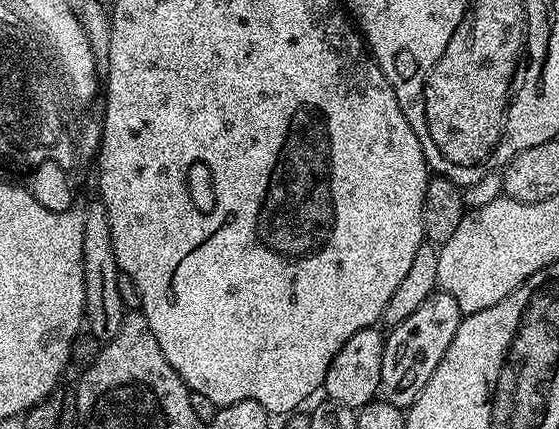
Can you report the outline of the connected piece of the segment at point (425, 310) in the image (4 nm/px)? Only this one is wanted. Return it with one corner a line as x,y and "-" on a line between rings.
442,291
432,293
403,323
388,330
383,347
383,371
381,372
380,396
389,401
396,409
404,410
427,387
427,379
435,375
435,367
447,355
451,339
459,327
463,314
455,299

